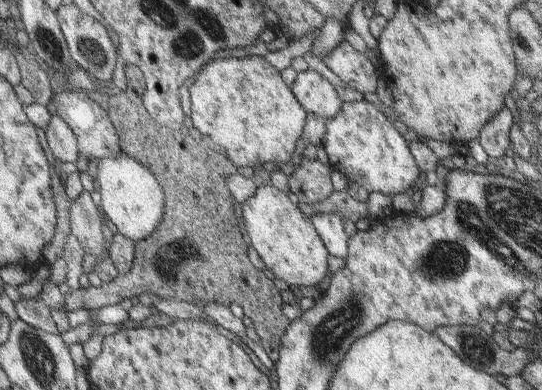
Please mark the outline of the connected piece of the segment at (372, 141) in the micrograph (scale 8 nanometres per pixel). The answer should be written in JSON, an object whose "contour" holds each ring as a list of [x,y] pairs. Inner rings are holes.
{"contour":[[[363,99],[359,102],[342,103],[335,116],[325,119],[324,126],[321,148],[328,157],[328,165],[342,172],[347,179],[360,185],[368,193],[379,192],[392,197],[395,193],[407,191],[417,179],[419,173],[403,137],[373,105]]]}

